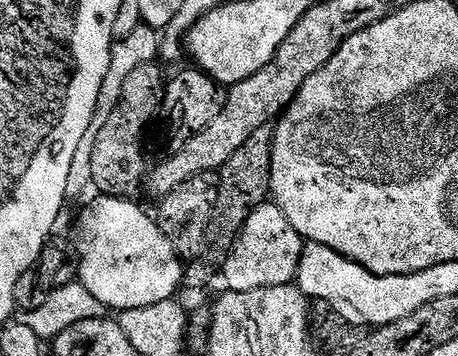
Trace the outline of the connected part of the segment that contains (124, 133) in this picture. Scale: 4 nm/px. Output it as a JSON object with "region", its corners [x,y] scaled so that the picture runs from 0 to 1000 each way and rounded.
{"region":[[[334,174],[286,199],[266,244],[258,292],[214,379],[201,433],[203,520],[212,542],[288,556],[303,528],[317,525],[328,458],[314,441],[314,404],[306,390],[312,388],[323,346],[338,326],[343,334],[362,244],[362,211],[345,183],[349,180]]]}

